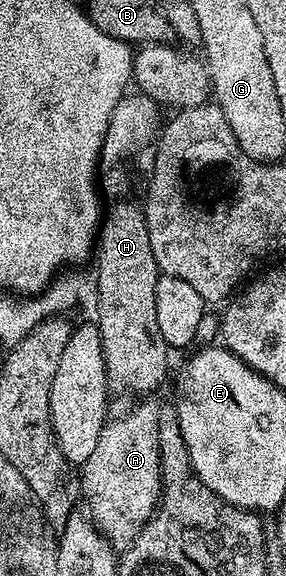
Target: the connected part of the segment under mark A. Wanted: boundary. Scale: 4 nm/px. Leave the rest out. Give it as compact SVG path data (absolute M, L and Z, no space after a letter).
M154 402L153 404L140 404L137 408L129 410L125 416L120 416L109 419L105 423L102 434L98 438L98 446L94 446L94 452L90 455L90 458L82 465L82 496L86 501L88 499L88 508L86 507L87 515L92 517L93 524L99 528L101 534L108 539L108 543L112 545L113 549L123 550L130 547L136 540L136 536L147 526L148 521L156 515L156 509L160 503L160 493L162 491L162 485L160 482L160 455L158 454L158 410L160 404Z

